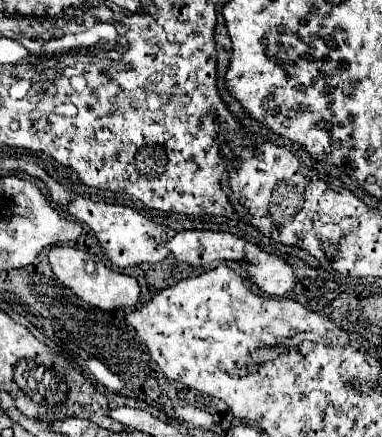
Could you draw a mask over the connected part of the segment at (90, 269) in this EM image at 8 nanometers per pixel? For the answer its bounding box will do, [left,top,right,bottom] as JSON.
[49,247,139,311]

